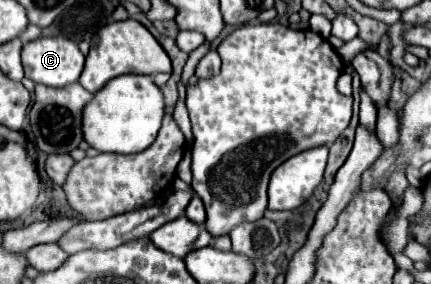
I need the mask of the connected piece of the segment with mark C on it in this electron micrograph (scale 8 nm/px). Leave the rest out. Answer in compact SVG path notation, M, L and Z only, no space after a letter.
M64 36L38 38L22 46L22 66L26 78L60 88L80 78L84 54Z

